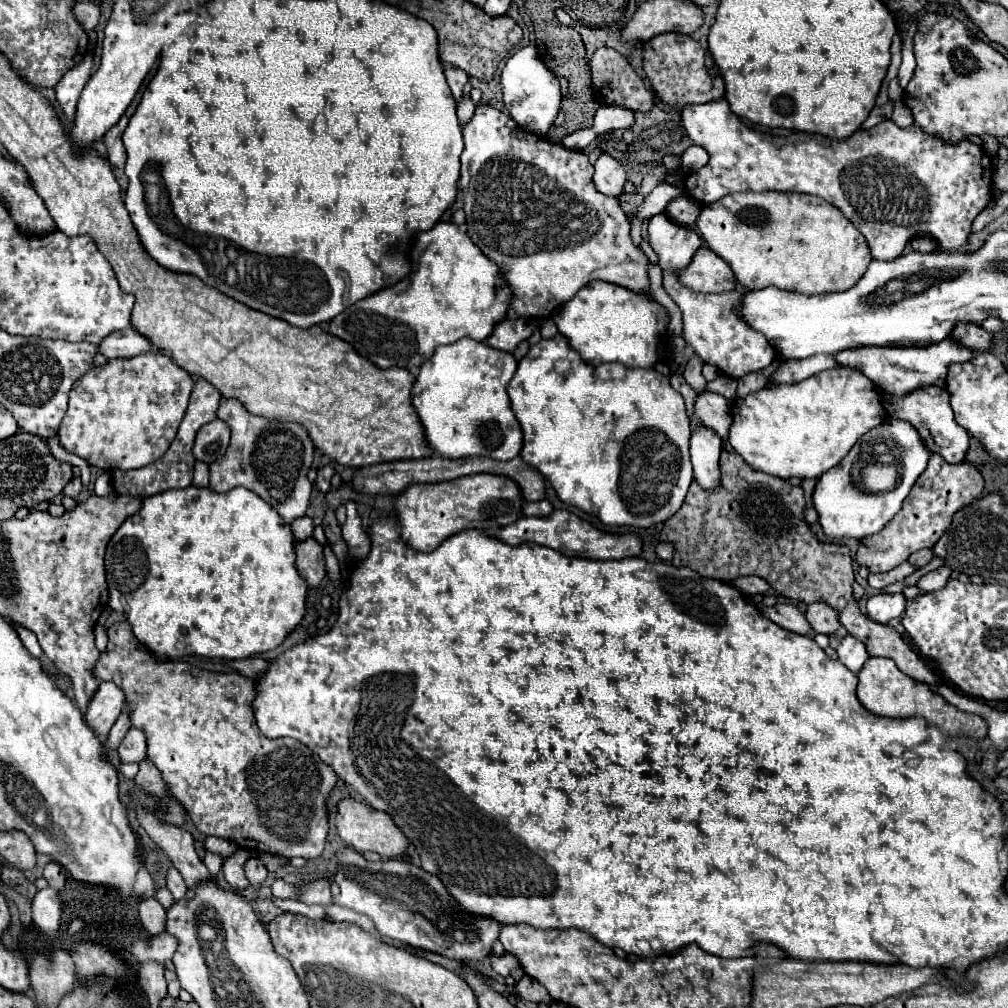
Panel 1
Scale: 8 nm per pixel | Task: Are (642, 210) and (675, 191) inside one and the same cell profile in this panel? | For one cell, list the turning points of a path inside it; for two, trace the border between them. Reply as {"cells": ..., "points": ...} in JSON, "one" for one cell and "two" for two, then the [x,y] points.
{"cells":"one","points":[[658,198]]}

